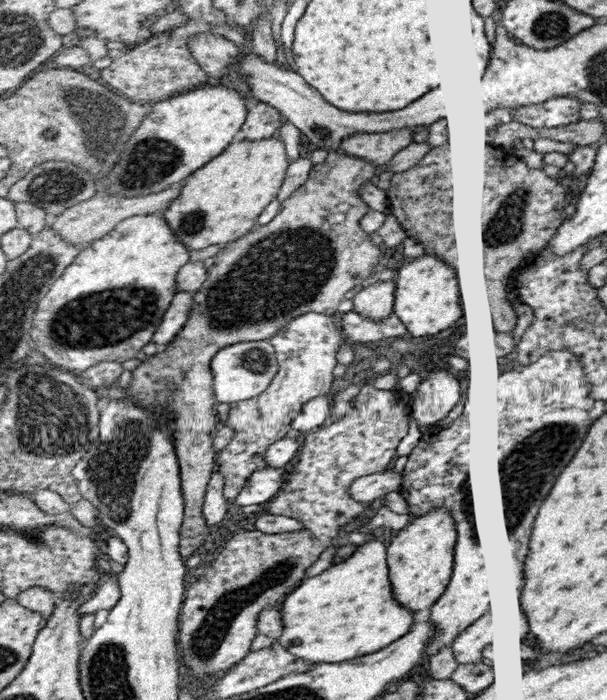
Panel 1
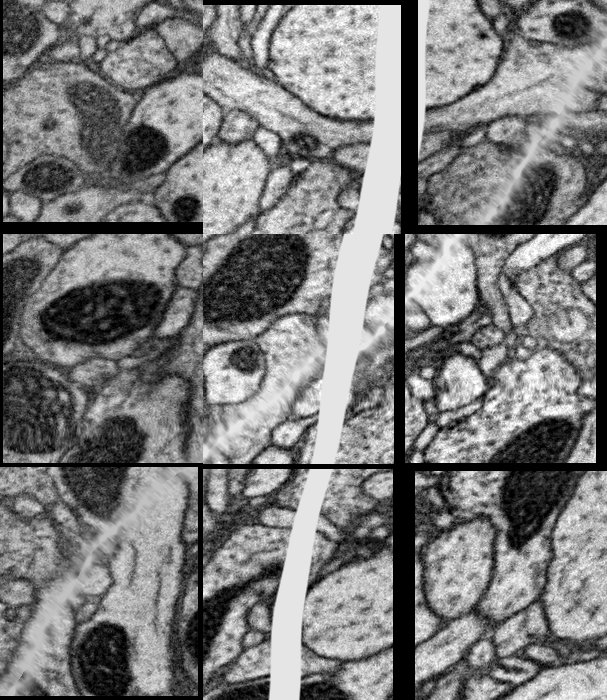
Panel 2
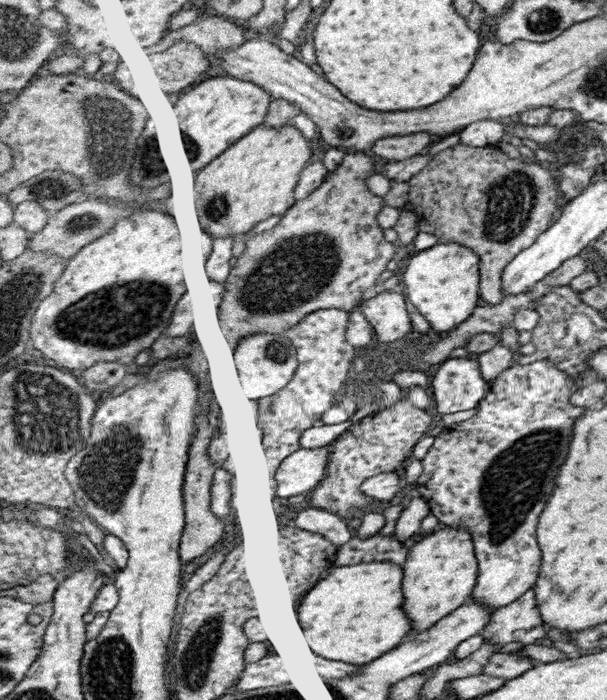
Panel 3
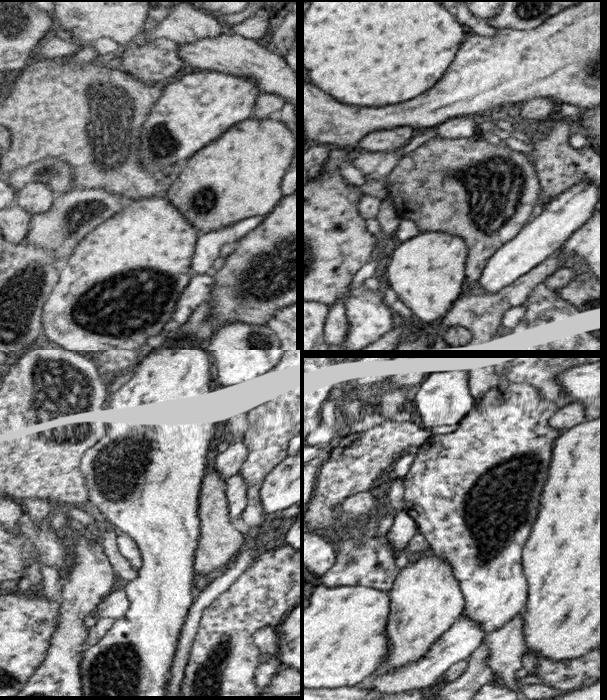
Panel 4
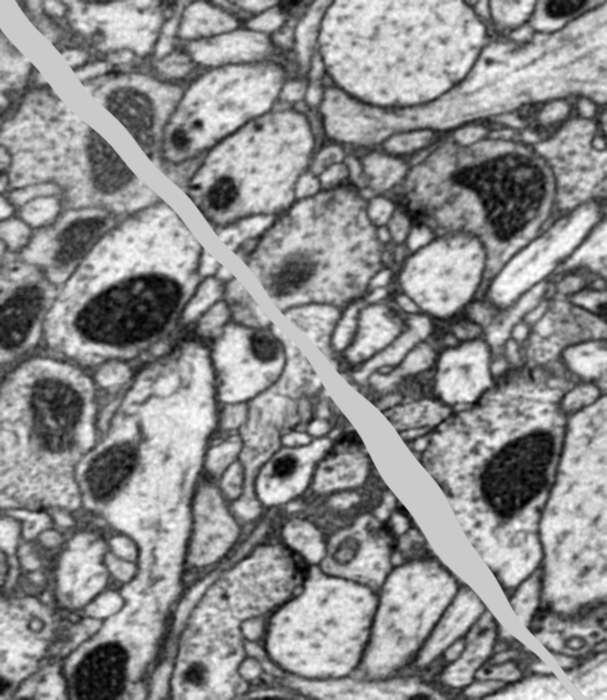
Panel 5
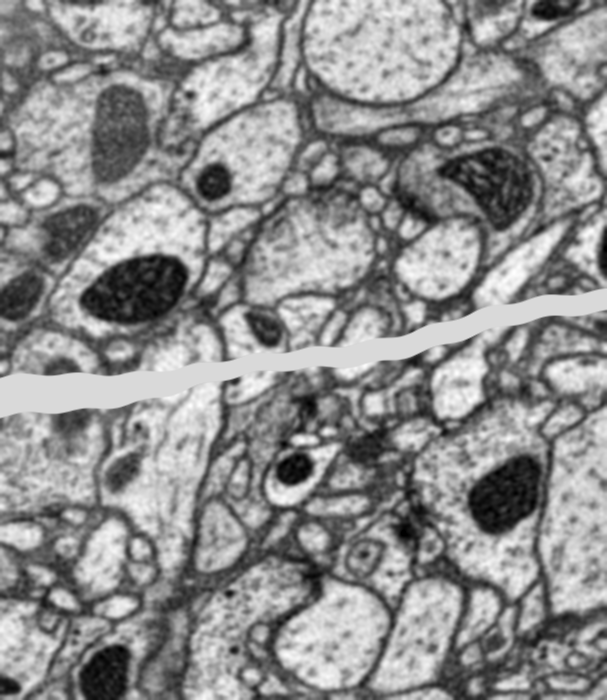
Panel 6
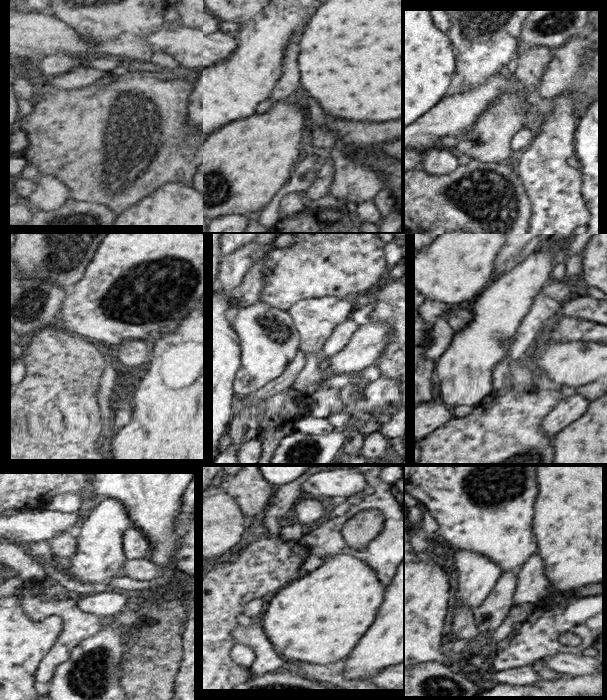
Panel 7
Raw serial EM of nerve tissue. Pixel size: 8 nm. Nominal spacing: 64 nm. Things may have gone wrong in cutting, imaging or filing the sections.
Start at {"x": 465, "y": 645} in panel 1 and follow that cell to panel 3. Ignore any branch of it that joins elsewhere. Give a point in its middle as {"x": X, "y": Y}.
{"x": 521, "y": 623}

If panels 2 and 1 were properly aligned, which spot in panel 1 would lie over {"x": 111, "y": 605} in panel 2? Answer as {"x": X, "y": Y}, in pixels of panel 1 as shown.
{"x": 115, "y": 620}

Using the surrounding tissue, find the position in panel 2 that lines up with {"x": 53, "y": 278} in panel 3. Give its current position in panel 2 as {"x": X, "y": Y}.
{"x": 42, "y": 272}

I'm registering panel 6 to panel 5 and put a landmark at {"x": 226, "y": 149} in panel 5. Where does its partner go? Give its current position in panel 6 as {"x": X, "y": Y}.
{"x": 216, "y": 143}

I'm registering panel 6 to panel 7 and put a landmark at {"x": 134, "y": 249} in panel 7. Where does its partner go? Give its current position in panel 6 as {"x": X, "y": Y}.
{"x": 122, "y": 246}

